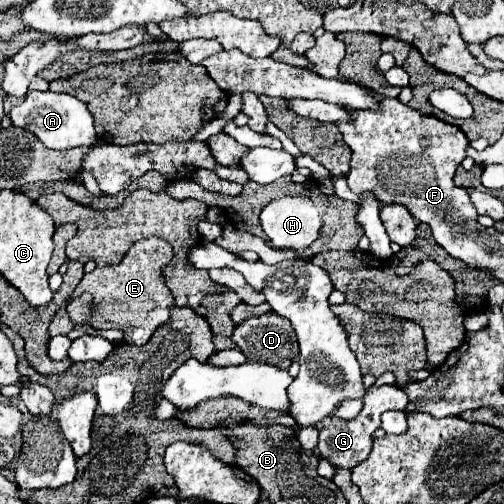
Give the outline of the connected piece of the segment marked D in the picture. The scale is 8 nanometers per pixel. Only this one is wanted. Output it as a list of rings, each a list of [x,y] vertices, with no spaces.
[[[276,313],[246,319],[236,327],[232,339],[250,361],[264,361],[288,369],[298,359],[294,327]]]

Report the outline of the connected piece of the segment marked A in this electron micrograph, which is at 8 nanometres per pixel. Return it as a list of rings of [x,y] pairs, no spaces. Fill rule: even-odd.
[[[30,91],[26,99],[10,111],[10,119],[16,127],[32,131],[48,149],[72,149],[72,147],[90,147],[96,143],[96,131],[92,123],[92,115],[86,105],[68,95],[68,93],[52,93],[52,91]]]

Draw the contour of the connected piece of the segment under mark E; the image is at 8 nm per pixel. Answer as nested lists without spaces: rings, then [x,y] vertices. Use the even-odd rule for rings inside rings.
[[[151,236],[135,243],[128,255],[122,259],[122,263],[86,273],[84,279],[78,283],[74,295],[92,293],[94,311],[90,323],[98,331],[122,329],[126,343],[144,345],[152,337],[152,333],[166,323],[172,309],[176,307],[174,295],[164,281],[164,268],[173,256],[169,243]]]

